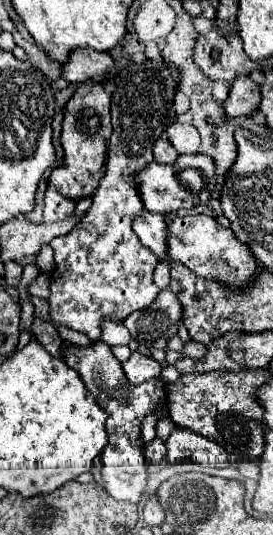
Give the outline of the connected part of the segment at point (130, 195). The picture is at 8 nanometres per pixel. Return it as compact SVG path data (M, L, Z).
M149 59L131 61L127 67L117 69L115 91L111 95L111 115L113 115L113 135L109 139L107 151L107 169L105 175L93 193L93 203L79 223L61 237L55 237L49 245L55 251L55 271L51 273L51 295L49 295L49 317L55 327L69 327L79 333L85 333L91 341L99 341L103 319L125 321L127 315L139 311L155 301L159 287L153 283L153 271L159 259L145 247L131 227L135 215L143 215L143 199L139 195L135 173L147 167L153 161L153 143L165 131L167 125L175 121L173 109L173 91L177 89L177 69L169 65L155 65Z

